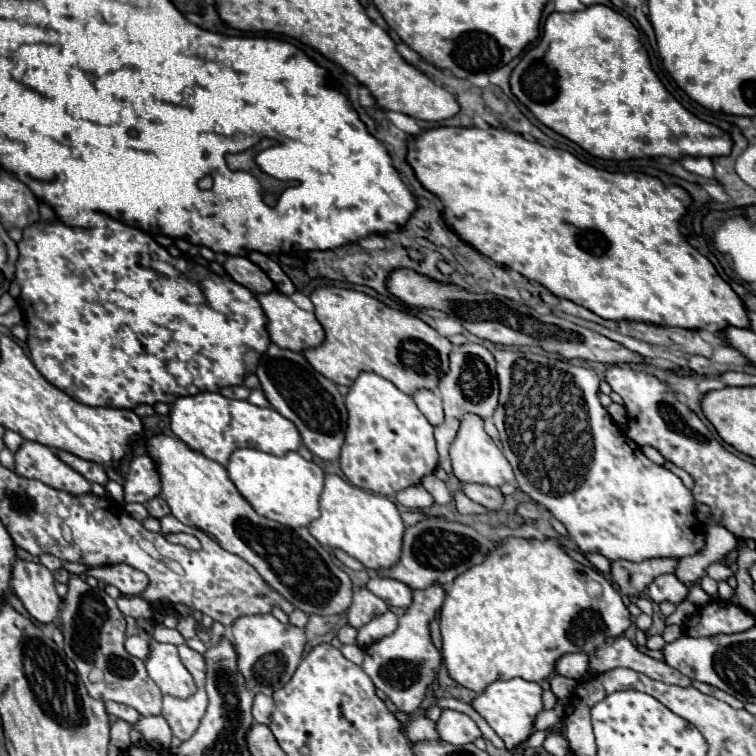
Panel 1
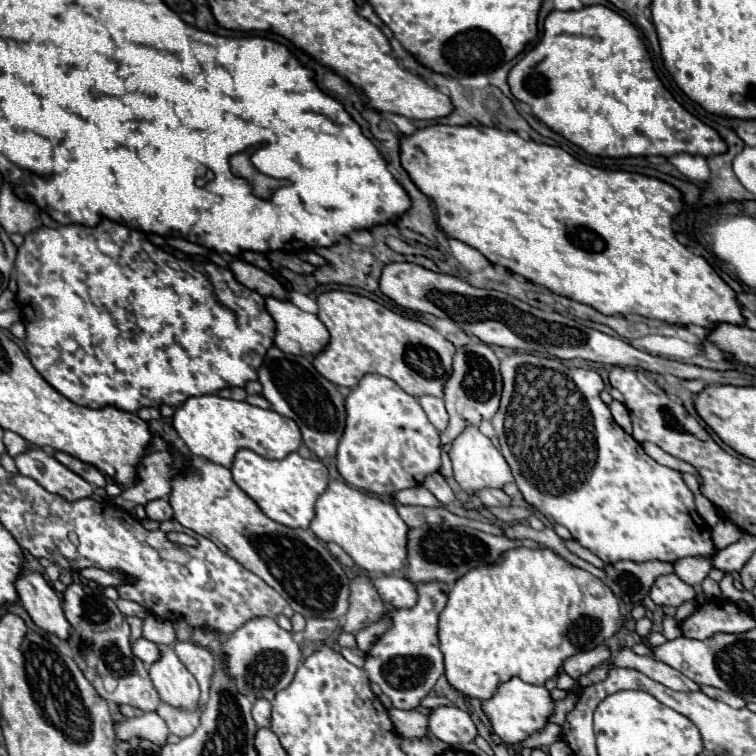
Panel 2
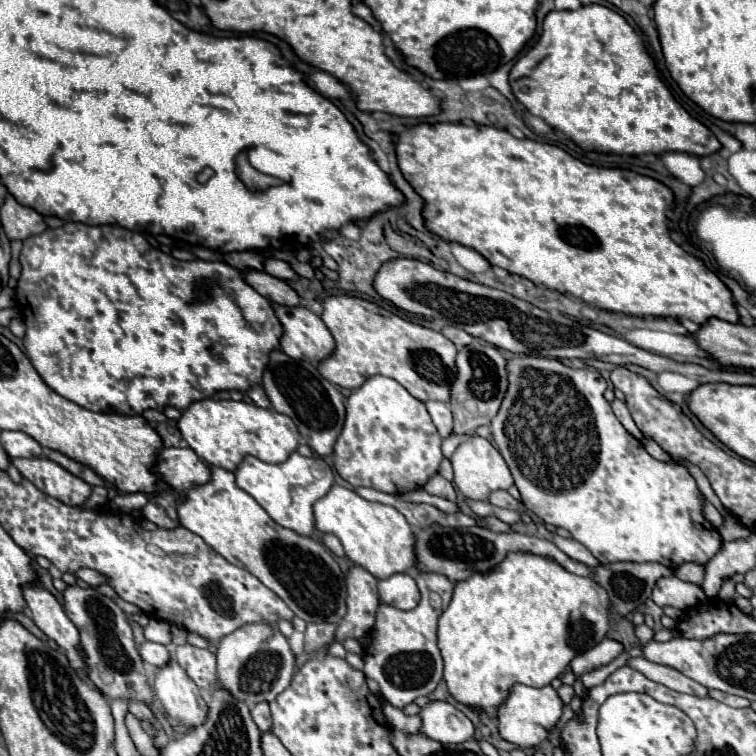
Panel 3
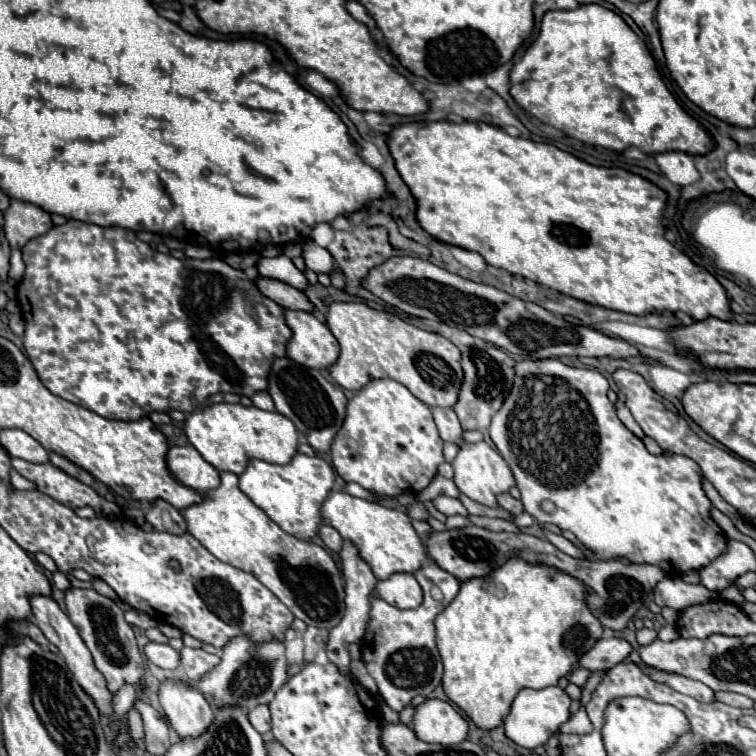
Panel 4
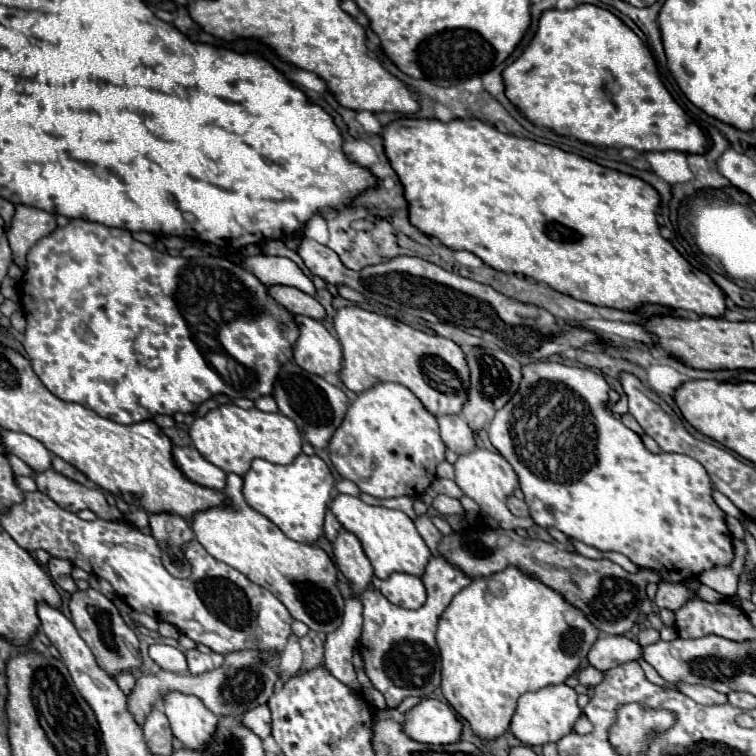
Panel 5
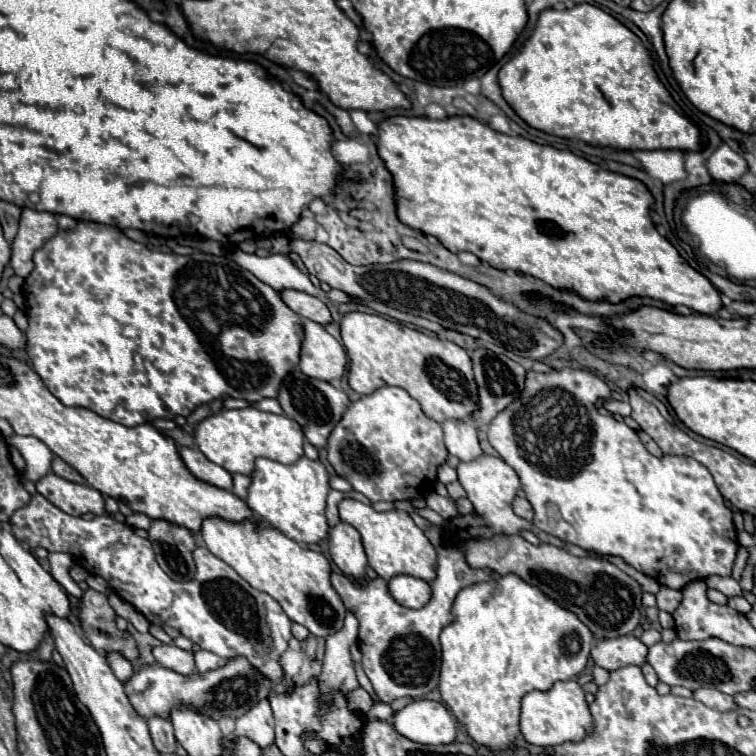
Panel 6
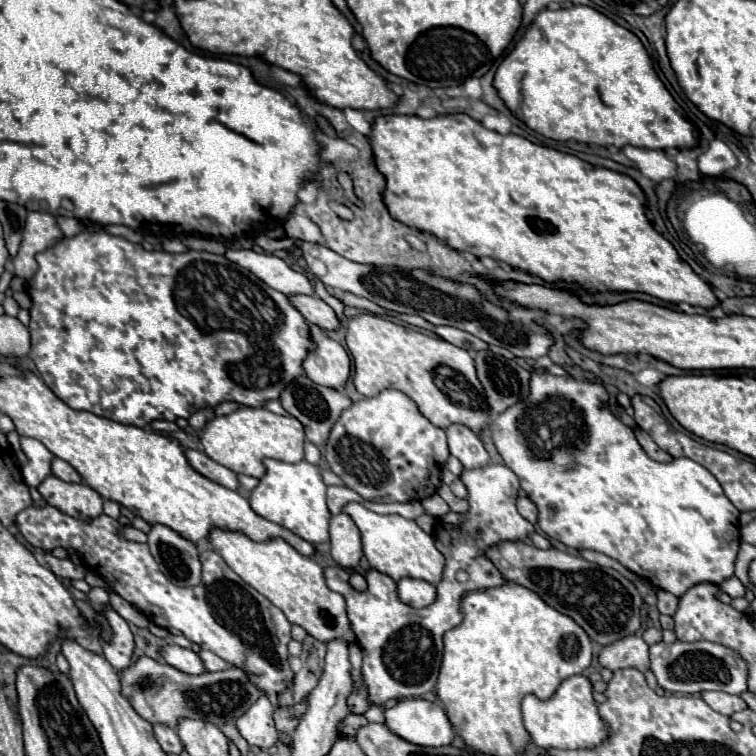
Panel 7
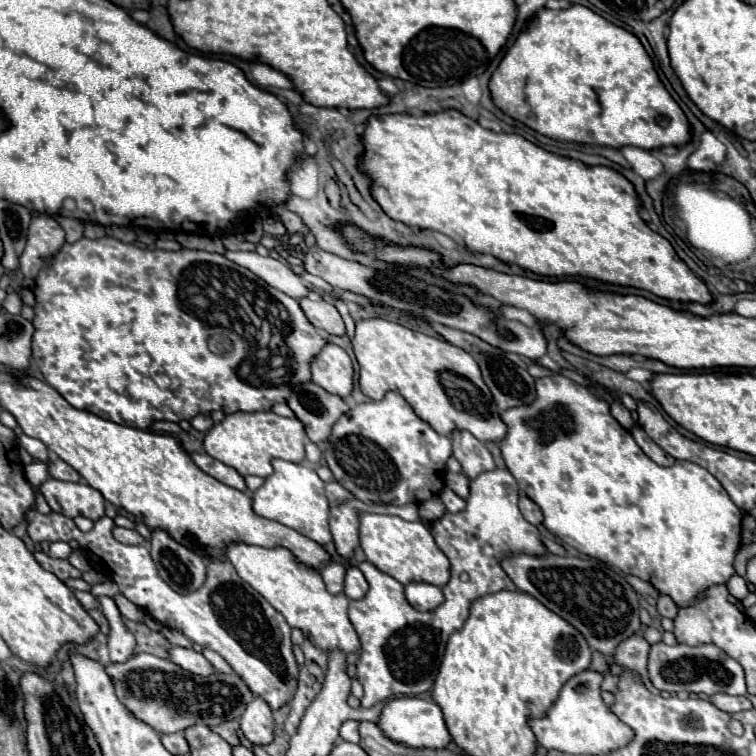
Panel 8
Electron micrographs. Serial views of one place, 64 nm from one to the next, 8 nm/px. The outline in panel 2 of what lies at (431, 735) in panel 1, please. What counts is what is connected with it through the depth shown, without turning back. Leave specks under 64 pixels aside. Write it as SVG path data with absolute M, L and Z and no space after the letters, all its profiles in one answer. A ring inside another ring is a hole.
M390 708L388 714L390 714L390 718L392 718L394 726L396 726L396 732L402 738L430 736L430 732L428 732L428 716L420 714L418 710L406 712L406 710L398 710L398 708Z

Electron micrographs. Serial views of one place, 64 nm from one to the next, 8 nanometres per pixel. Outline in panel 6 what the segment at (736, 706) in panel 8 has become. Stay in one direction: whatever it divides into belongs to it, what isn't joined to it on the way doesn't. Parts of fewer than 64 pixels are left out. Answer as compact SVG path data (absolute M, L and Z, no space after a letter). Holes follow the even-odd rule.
M696 688L696 690L692 690L692 696L694 696L694 700L698 700L710 708L716 708L720 712L728 712L728 710L736 708L736 704L732 704L732 696L718 692L714 688Z

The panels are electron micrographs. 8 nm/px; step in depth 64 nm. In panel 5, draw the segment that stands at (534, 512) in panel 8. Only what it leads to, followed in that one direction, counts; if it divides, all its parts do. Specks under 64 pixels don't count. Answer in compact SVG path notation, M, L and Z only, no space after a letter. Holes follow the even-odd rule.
M508 496L506 506L508 506L508 510L510 510L514 516L528 516L528 506L526 506L526 502L524 502L524 500L518 500L516 496Z

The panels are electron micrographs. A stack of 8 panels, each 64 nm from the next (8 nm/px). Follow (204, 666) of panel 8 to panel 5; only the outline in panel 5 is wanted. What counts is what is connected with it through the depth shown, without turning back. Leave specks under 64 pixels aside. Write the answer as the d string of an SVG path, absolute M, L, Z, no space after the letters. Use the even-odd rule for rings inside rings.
M156 642L148 648L150 658L168 672L186 672L186 660L184 660L184 652L178 648L172 648L168 644Z

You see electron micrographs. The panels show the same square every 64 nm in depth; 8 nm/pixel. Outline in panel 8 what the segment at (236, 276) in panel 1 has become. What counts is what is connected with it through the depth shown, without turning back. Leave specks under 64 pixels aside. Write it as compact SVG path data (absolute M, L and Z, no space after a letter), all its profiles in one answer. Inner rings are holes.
M306 296L306 298L300 298L298 304L300 304L300 308L304 310L306 318L308 318L316 328L320 328L320 330L324 330L324 332L328 332L328 334L338 334L338 336L342 336L342 334L346 332L344 322L342 322L338 310L336 310L330 302L322 300L322 298Z

